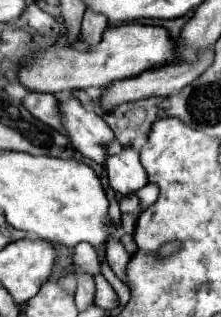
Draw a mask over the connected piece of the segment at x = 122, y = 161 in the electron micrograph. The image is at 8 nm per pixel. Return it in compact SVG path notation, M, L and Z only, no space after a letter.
M130 146L124 148L122 154L110 156L106 162L106 170L110 188L120 196L134 194L144 184L148 184L146 172L138 160L138 152L134 152Z

